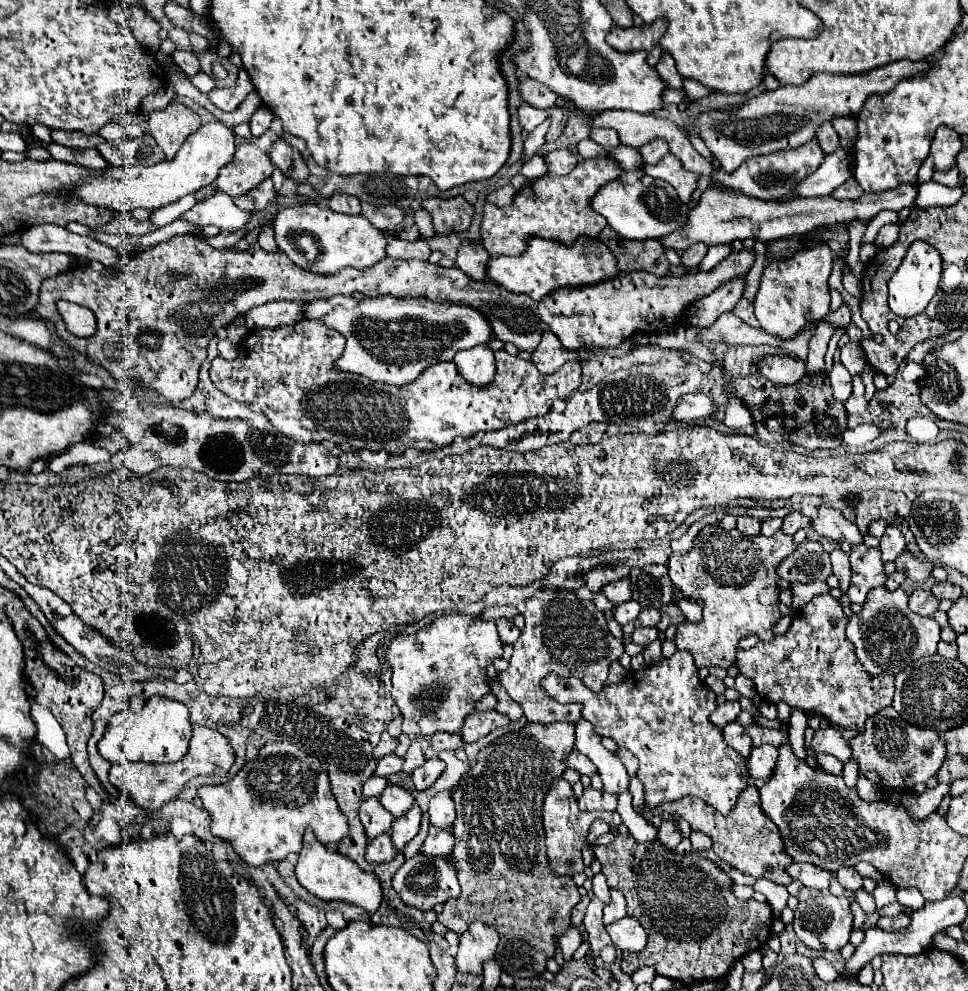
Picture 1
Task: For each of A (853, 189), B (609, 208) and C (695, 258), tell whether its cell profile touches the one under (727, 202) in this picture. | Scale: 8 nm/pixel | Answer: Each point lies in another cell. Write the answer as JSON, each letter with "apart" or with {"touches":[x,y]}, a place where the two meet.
{"A":{"touches":[846,199]},"B":{"touches":[680,228]},"C":{"touches":[696,243]}}

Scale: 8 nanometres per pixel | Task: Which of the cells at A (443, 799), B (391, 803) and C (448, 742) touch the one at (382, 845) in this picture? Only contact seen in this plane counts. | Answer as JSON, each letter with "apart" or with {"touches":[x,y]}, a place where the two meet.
{"A":"apart","B":"apart","C":"apart"}

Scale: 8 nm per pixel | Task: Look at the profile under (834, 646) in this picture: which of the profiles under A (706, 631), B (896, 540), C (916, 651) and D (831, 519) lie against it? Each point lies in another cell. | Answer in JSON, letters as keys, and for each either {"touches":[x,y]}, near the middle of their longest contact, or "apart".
{"A":{"touches":[767,640]},"B":"apart","C":{"touches":[858,658]},"D":"apart"}

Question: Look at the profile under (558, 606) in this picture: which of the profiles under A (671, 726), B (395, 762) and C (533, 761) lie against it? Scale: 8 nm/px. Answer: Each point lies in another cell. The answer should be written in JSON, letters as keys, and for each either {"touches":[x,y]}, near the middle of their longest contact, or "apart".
{"A":{"touches":[568,676]},"B":"apart","C":{"touches":[550,723]}}

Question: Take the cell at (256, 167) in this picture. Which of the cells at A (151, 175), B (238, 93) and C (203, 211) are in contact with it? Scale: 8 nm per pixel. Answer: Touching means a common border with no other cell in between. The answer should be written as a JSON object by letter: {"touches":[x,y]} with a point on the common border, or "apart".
{"A":{"touches":[225,165]},"B":"apart","C":{"touches":[224,192]}}

